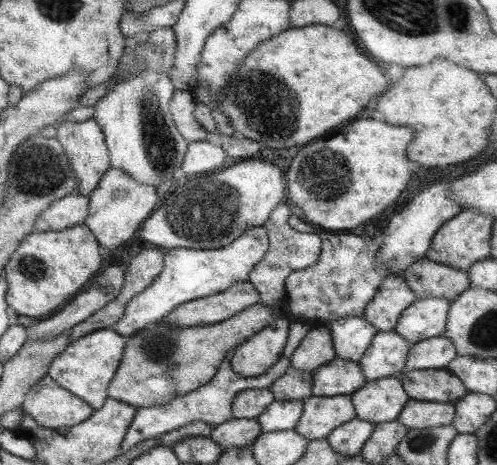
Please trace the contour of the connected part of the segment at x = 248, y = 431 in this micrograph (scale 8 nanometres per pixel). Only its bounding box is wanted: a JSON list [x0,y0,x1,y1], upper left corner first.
[209,418,261,449]

